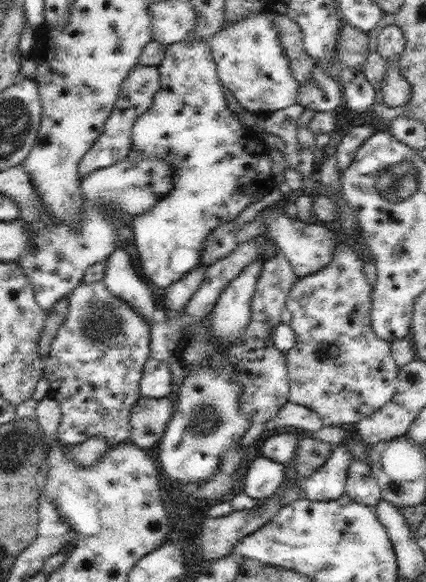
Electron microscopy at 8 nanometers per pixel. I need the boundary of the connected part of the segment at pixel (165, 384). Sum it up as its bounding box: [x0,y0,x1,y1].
[139,358,172,397]

